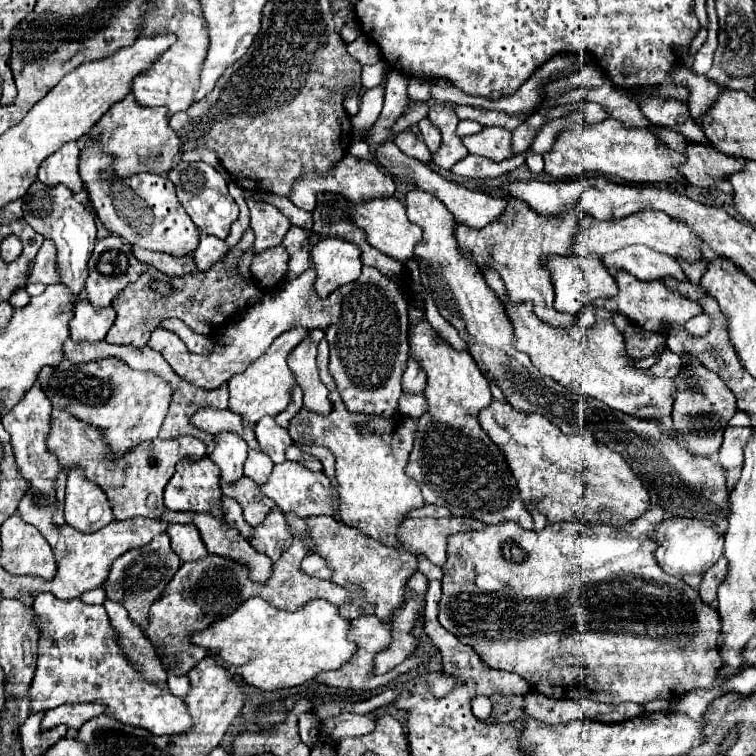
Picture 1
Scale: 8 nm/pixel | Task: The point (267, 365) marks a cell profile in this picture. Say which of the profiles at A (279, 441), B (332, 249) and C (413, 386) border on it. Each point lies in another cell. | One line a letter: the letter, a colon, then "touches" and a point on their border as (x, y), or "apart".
A: touches (264, 416)
B: apart
C: apart

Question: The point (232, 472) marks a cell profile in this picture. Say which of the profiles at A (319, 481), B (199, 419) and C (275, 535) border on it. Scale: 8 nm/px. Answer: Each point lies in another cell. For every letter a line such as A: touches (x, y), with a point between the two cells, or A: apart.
A: apart
B: touches (237, 435)
C: apart

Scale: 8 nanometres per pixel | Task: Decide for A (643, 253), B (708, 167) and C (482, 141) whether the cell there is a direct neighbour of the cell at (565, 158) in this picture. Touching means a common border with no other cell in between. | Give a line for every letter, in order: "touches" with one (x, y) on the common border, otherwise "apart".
A: apart
B: touches (681, 164)
C: apart

